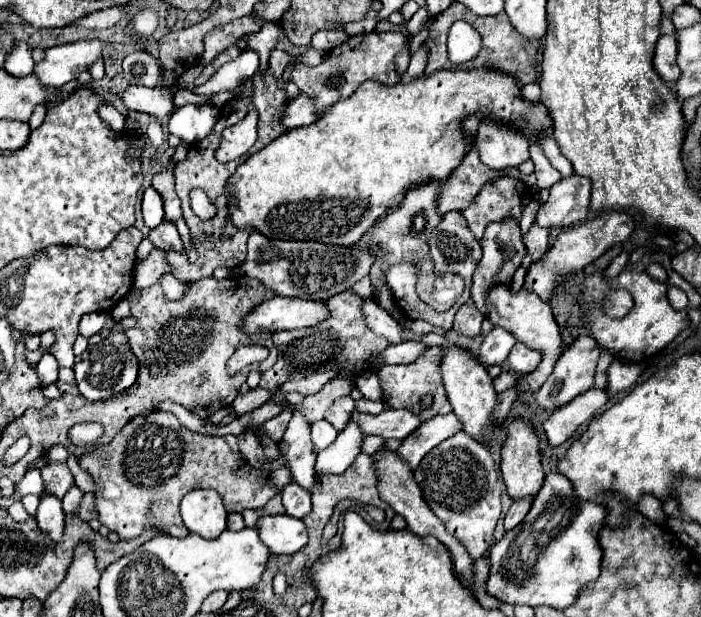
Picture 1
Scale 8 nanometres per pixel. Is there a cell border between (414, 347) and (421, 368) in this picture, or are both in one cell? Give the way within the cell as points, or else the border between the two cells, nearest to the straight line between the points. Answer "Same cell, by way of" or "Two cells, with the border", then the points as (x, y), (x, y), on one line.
Two cells, with the border (380, 365), (397, 365), (413, 363), (416, 359), (420, 358), (420, 355), (425, 354), (425, 352), (429, 350), (429, 347)

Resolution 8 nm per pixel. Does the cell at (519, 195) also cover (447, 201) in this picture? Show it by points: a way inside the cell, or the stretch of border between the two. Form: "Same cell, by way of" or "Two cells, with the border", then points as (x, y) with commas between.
Two cells, with the border (462, 212), (474, 202), (478, 193), (488, 183), (502, 176)

